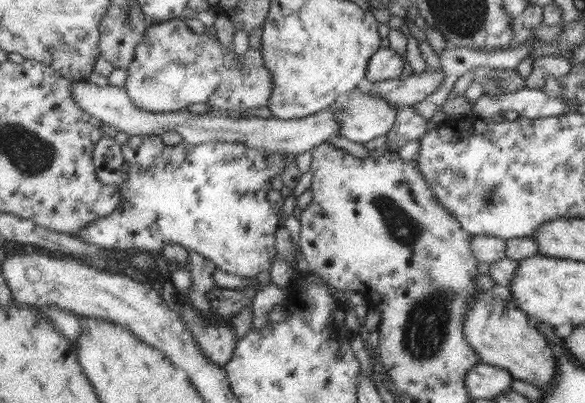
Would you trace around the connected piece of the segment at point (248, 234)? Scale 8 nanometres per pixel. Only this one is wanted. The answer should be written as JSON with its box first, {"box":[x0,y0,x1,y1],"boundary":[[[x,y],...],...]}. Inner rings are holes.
{"box":[75,135,296,278],"boundary":[[[131,135],[122,145],[122,156],[129,163],[127,180],[118,189],[121,202],[113,213],[99,217],[84,227],[75,237],[107,249],[140,249],[151,254],[167,244],[177,244],[191,253],[209,259],[218,269],[243,278],[255,278],[257,273],[270,272],[276,259],[275,235],[279,229],[277,213],[268,203],[271,177],[281,175],[287,164],[294,163],[296,154],[269,153],[253,149],[244,143],[210,141],[191,145],[182,140],[179,145],[165,145],[160,135]]]}

